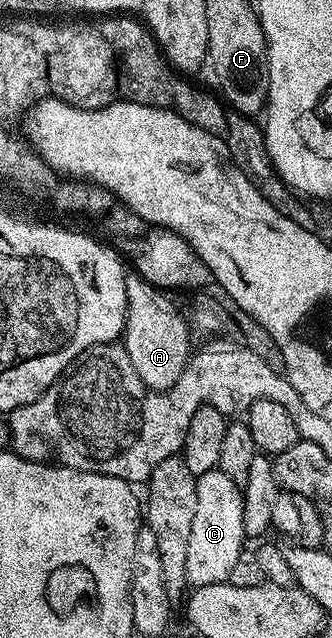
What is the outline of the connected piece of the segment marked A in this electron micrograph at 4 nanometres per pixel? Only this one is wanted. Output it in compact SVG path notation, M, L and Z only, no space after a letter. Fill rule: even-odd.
M136 273L127 274L124 346L128 357L132 357L132 366L136 369L136 373L140 373L140 381L144 381L144 385L148 385L152 391L165 392L172 389L172 385L176 385L176 381L180 381L186 364L192 358L190 327L186 324L185 314L170 299L173 298L161 287L153 287L151 283L144 281Z

